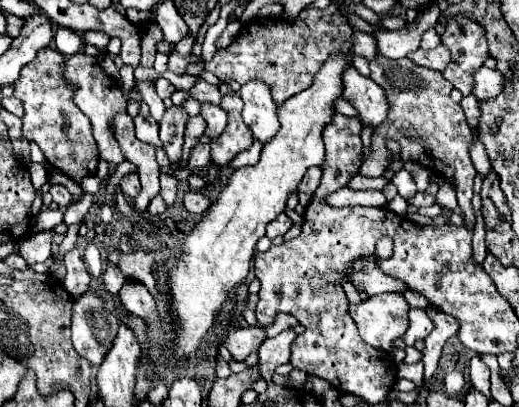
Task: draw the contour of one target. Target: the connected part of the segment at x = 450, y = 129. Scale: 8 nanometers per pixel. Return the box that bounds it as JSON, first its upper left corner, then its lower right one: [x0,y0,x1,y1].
[360,55,476,228]

